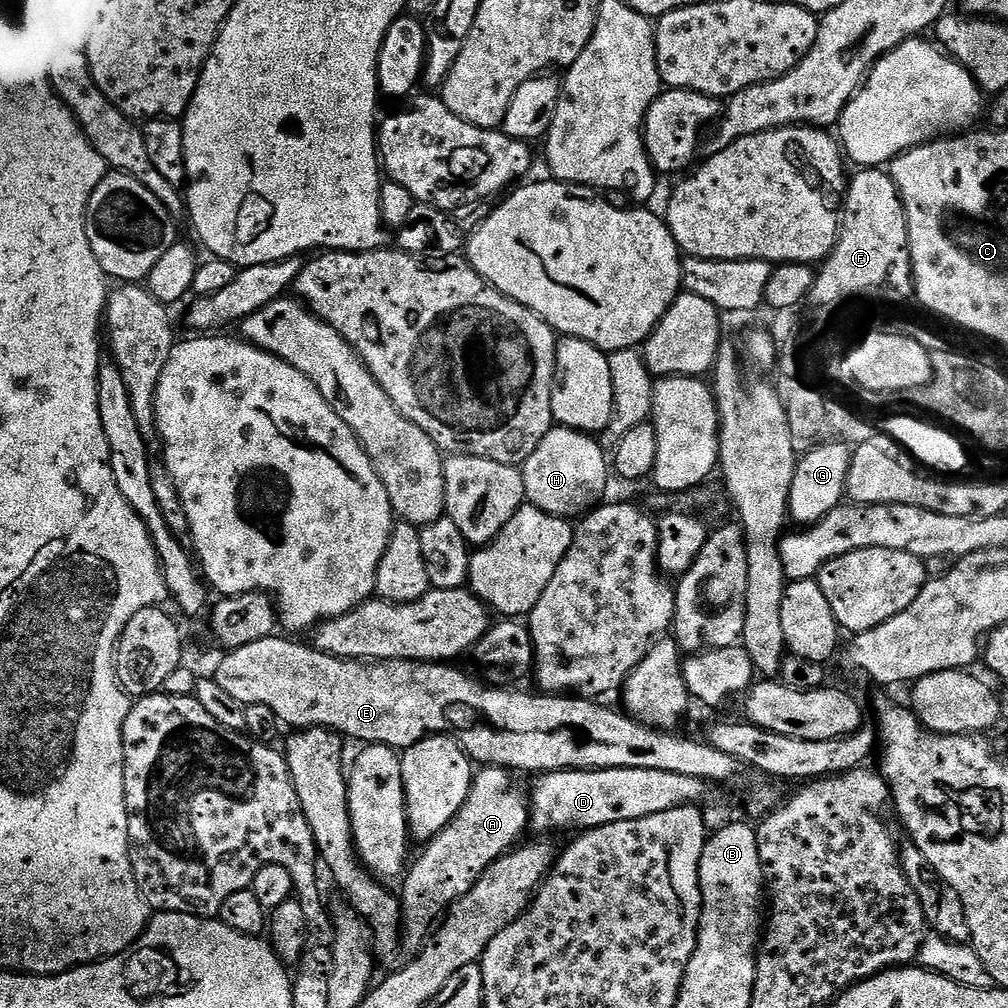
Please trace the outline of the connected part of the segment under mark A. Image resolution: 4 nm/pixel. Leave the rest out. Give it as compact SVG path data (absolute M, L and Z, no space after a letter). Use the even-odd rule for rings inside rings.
M481 767L472 777L472 789L458 814L443 828L443 830L423 845L424 853L411 865L408 878L404 882L404 892L402 891L402 907L404 910L404 932L406 935L402 940L403 951L408 954L416 954L423 949L430 933L438 918L443 917L448 909L456 901L469 892L482 878L482 874L490 865L504 855L517 843L516 839L530 828L530 800L527 795L524 796L516 789L513 773L507 768Z

